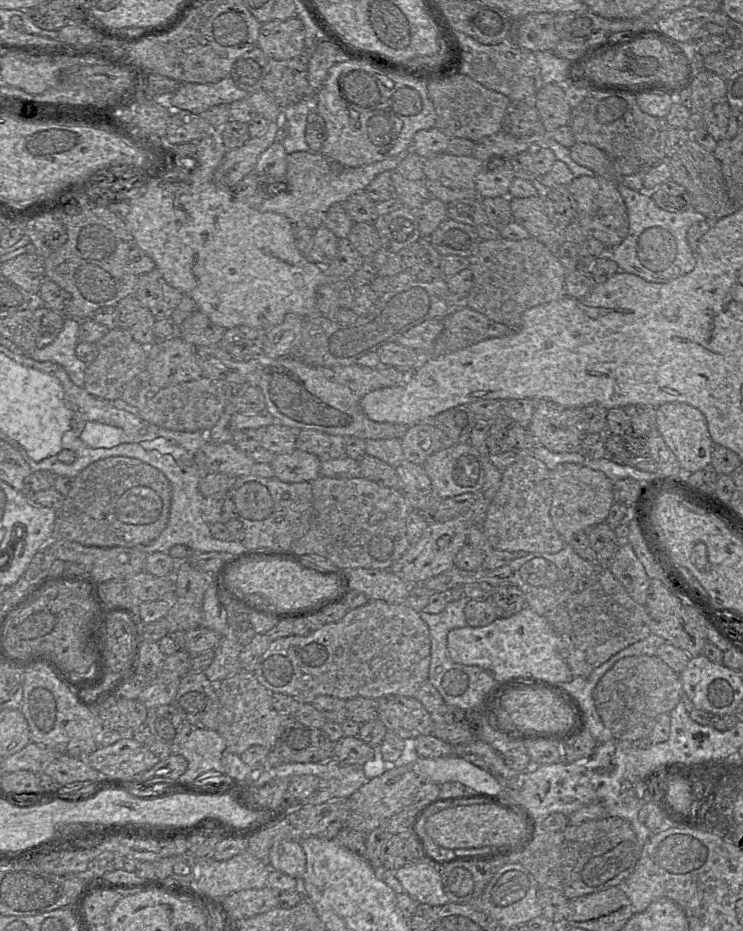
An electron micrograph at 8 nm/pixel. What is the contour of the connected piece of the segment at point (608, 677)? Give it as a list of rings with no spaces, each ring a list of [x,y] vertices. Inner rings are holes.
[[[627,656],[618,660],[599,680],[593,699],[604,726],[611,732],[614,740],[634,742],[648,738],[656,719],[663,713],[670,713],[683,696],[679,674],[674,672],[657,656]]]

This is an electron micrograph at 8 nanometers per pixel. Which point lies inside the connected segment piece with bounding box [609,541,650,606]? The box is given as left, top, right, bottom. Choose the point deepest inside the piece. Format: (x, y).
(626, 568)

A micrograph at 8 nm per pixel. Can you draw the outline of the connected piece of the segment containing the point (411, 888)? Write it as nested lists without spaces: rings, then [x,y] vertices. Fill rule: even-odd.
[[[415,862],[403,866],[397,870],[396,878],[405,893],[420,904],[442,906],[449,903],[449,898],[442,886],[439,868],[432,862]]]

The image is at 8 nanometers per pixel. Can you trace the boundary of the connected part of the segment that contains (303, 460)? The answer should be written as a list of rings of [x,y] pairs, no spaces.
[[[293,450],[289,453],[274,455],[270,466],[274,477],[286,483],[312,482],[320,474],[321,457],[312,453]]]

